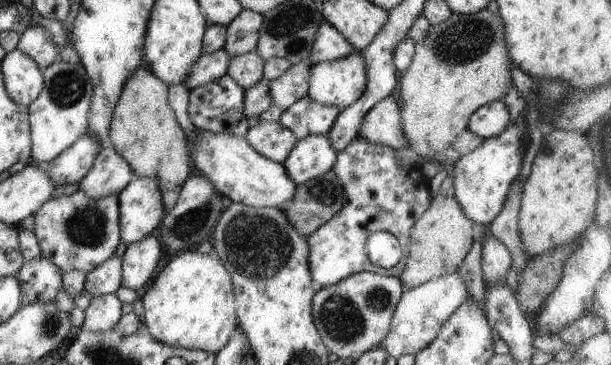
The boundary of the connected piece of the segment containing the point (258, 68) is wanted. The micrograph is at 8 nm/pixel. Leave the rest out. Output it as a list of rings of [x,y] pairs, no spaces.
[[[252,51],[232,58],[228,75],[230,75],[245,91],[264,79],[264,59]]]

